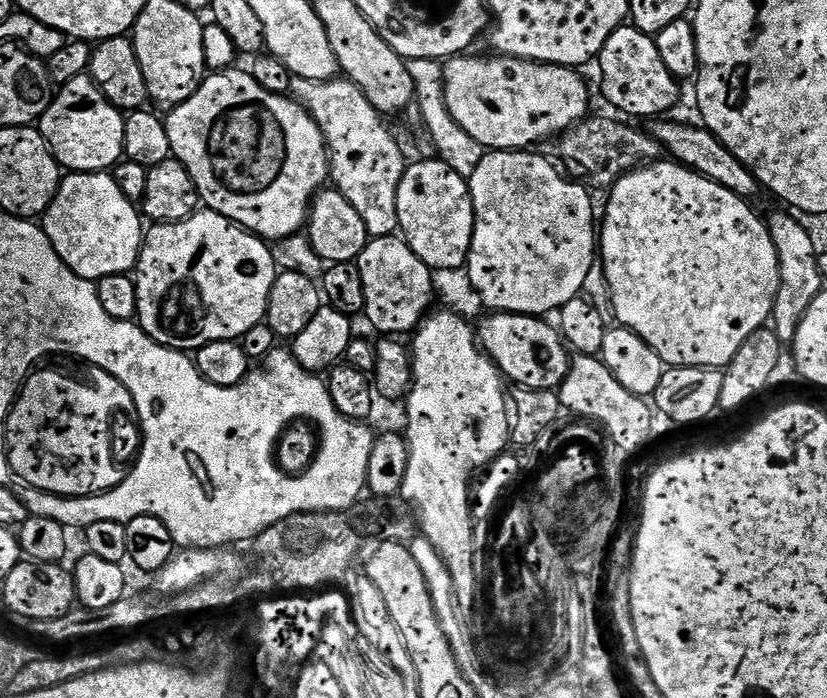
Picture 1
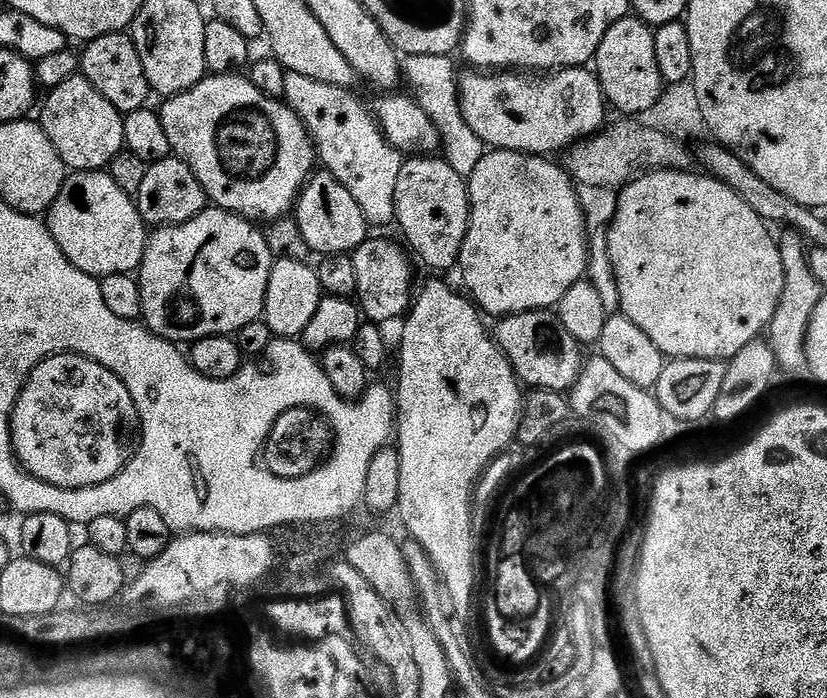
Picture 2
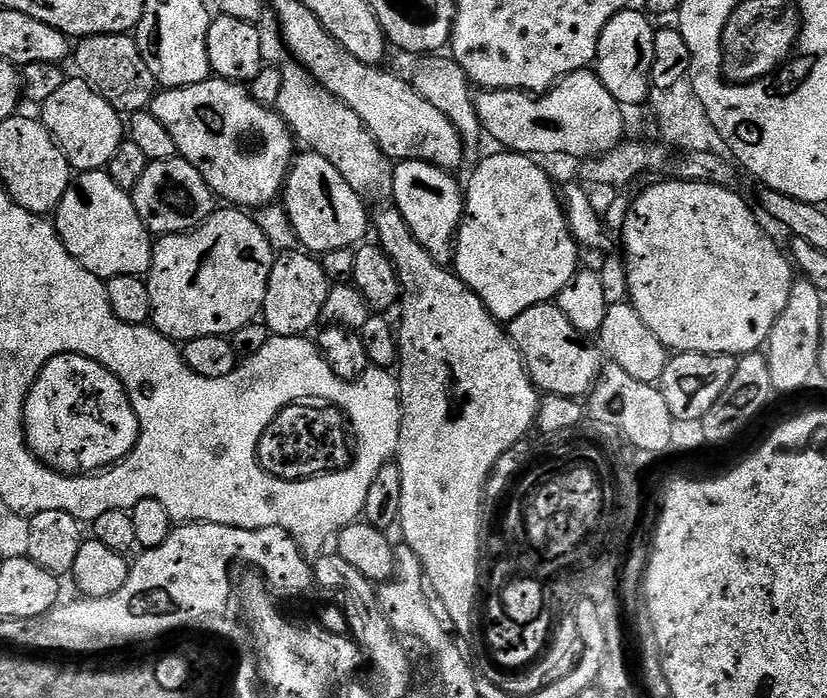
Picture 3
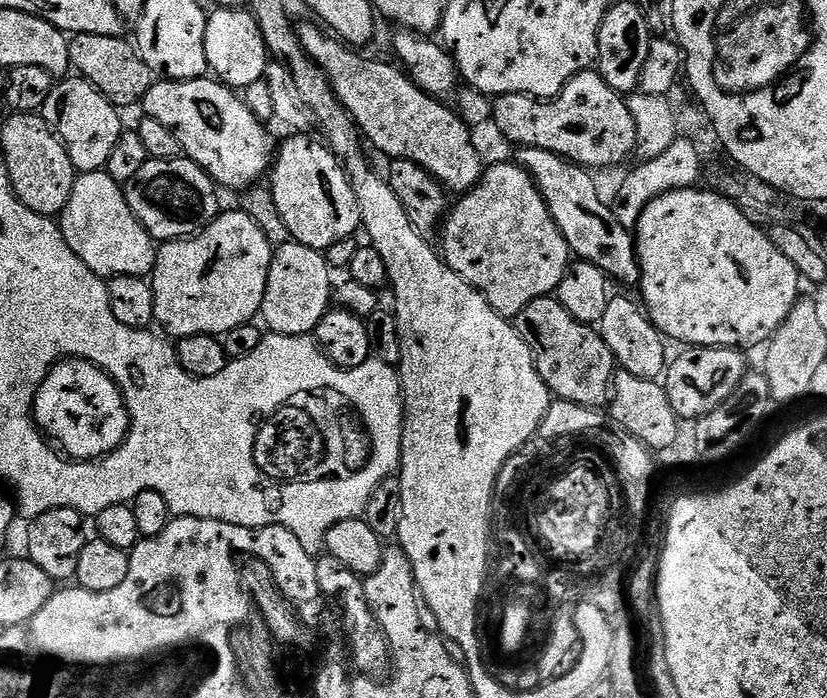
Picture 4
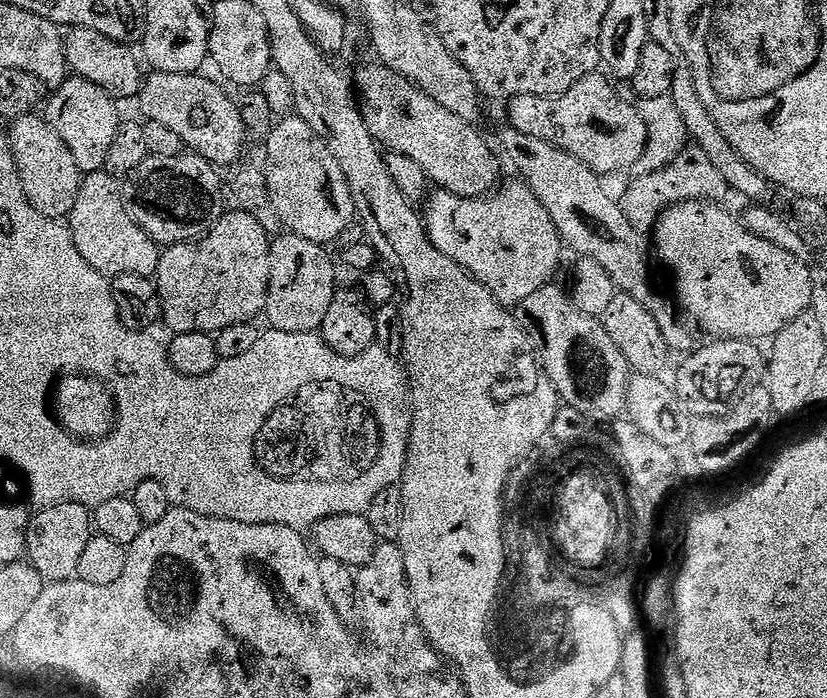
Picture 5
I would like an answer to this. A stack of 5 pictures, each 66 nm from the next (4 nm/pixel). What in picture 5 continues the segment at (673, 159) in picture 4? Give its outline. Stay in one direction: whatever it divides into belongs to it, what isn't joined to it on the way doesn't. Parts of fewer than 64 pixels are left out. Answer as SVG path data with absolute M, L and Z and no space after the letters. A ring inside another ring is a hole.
M688 144L664 168L646 176L632 178L626 194L619 197L618 203L629 219L630 226L633 226L638 233L649 235L666 209L688 201L720 204L727 196L730 196L730 190L723 181L722 174L711 164L710 158L703 153L701 147Z

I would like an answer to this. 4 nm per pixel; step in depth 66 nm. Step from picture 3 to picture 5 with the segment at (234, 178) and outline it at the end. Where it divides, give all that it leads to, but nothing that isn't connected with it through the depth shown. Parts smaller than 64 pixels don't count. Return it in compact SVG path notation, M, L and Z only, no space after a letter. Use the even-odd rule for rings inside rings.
M153 71L147 77L138 97L138 105L144 118L162 122L182 138L185 149L201 156L217 166L233 165L241 159L240 147L246 141L240 105L231 100L204 74L170 74Z

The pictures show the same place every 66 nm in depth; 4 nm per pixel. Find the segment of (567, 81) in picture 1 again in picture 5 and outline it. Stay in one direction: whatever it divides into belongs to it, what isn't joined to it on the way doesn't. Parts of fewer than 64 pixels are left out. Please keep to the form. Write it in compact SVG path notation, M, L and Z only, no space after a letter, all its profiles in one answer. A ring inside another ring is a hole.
M607 75L582 78L561 96L516 96L510 101L511 127L542 138L566 154L574 154L597 174L629 171L642 158L647 142L647 124L635 103L623 101L615 92L615 83Z

